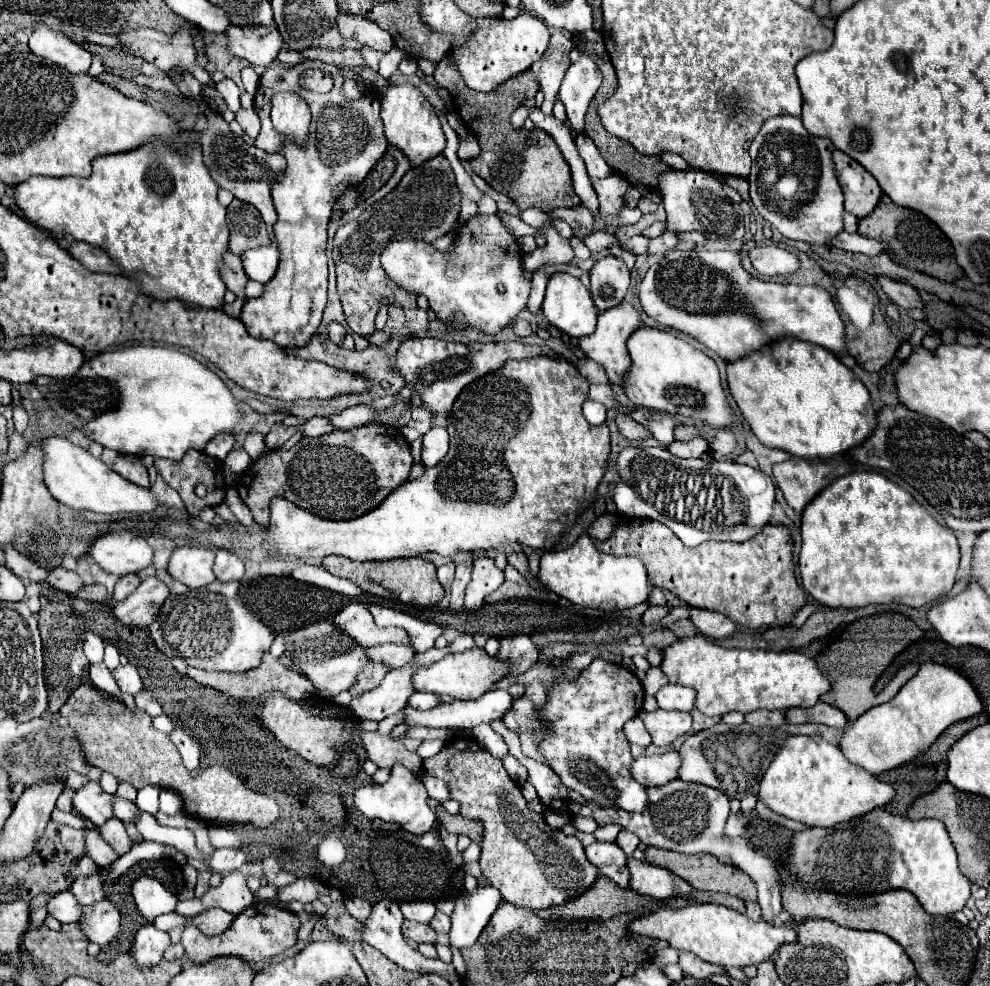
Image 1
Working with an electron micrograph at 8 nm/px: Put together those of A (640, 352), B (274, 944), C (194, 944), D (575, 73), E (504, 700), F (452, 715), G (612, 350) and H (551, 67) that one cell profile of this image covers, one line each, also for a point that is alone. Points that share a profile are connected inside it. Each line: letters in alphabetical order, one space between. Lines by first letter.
A
B C
D
E F
G
H

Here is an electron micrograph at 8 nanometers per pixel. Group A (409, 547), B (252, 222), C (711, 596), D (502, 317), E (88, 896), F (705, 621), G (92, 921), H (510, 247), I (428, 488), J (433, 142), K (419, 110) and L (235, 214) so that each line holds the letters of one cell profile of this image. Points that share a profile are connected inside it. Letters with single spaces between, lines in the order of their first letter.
A I
B L
C
D H
E
F
G
J K

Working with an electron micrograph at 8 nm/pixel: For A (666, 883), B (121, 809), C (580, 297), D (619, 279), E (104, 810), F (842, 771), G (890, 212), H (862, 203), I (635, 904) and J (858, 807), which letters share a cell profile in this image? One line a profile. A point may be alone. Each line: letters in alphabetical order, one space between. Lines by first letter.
A
B
C
D
E
F J
G
H
I

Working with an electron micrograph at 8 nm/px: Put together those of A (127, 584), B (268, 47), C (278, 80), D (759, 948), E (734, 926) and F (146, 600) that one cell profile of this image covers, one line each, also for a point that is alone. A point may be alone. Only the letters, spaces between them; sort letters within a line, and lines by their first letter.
A
B
C
D E
F

